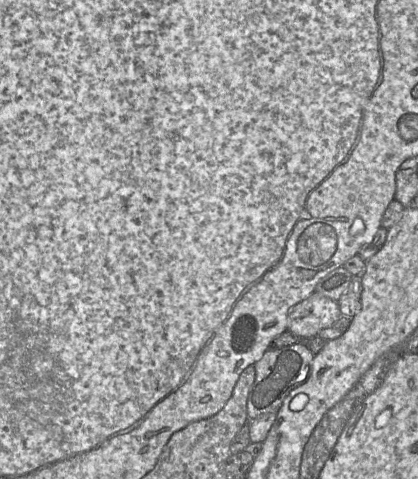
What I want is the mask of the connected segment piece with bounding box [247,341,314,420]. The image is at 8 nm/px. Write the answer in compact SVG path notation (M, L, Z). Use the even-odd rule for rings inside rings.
M304 341L282 348L270 347L253 365L255 367L255 380L247 400L249 420L278 411L287 395L306 381L313 358L314 354Z

